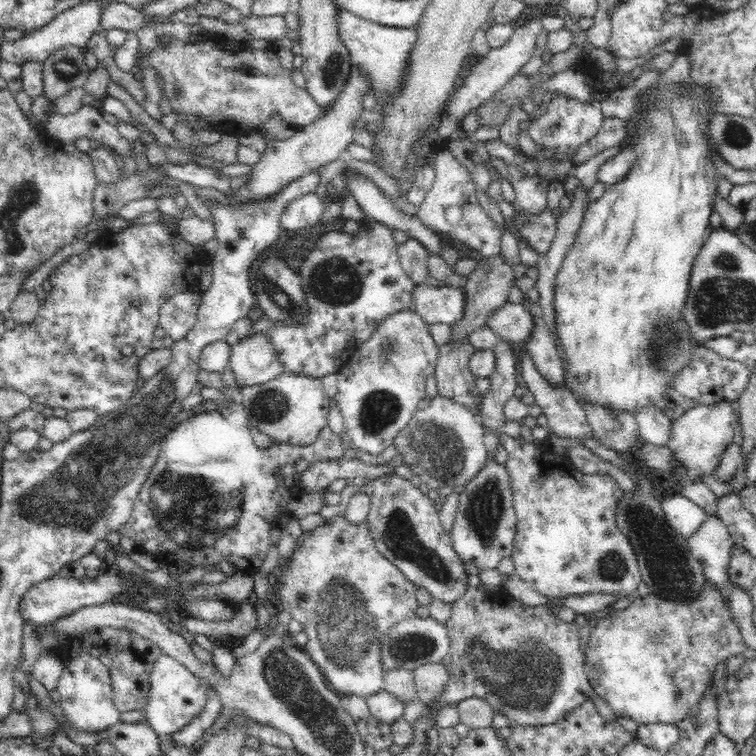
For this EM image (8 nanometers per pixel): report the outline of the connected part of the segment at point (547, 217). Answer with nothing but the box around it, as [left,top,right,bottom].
[506,207,558,255]

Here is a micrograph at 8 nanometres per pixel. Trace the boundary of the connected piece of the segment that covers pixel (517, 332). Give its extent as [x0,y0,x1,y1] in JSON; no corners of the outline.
[486,301,533,344]

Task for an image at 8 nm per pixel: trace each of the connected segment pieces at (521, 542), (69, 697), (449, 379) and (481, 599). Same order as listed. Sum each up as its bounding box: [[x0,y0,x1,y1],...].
[[498,434,641,600],[57,650,121,733],[435,342,483,416],[431,586,598,726]]

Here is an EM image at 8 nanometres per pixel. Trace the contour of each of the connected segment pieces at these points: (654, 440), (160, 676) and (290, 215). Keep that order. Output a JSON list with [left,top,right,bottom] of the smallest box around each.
[[634,405,672,446],[145,653,206,736],[281,192,326,232]]

